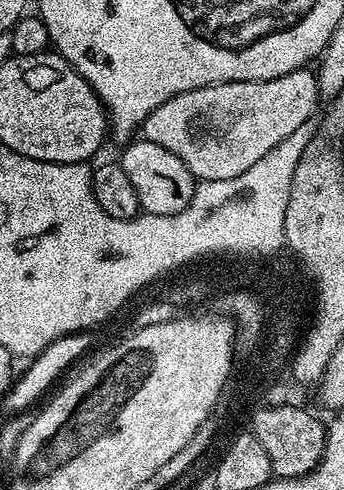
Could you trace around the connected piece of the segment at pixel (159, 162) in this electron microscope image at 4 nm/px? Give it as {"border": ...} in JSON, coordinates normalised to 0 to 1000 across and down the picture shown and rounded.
{"border":[[[430,280],[392,282],[369,290],[349,318],[360,353],[372,353],[372,369],[395,386],[395,402],[407,402],[413,431],[427,439],[509,439],[523,435],[558,410],[570,367],[561,353],[535,337],[512,312],[488,312],[465,296],[453,296]]]}

